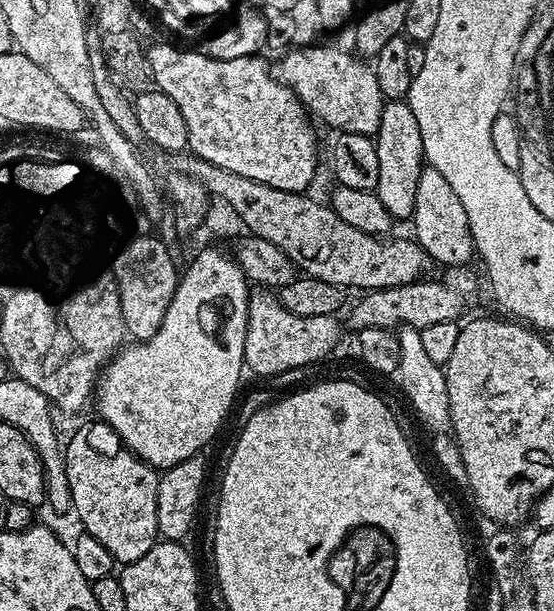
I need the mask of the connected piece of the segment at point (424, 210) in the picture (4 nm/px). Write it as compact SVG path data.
M424 166L421 181L417 183L417 201L413 224L413 238L422 247L428 260L444 263L444 268L466 267L476 258L475 242L469 229L469 217L465 217L465 208L457 193L453 193L453 185L445 181L445 177L433 166Z

